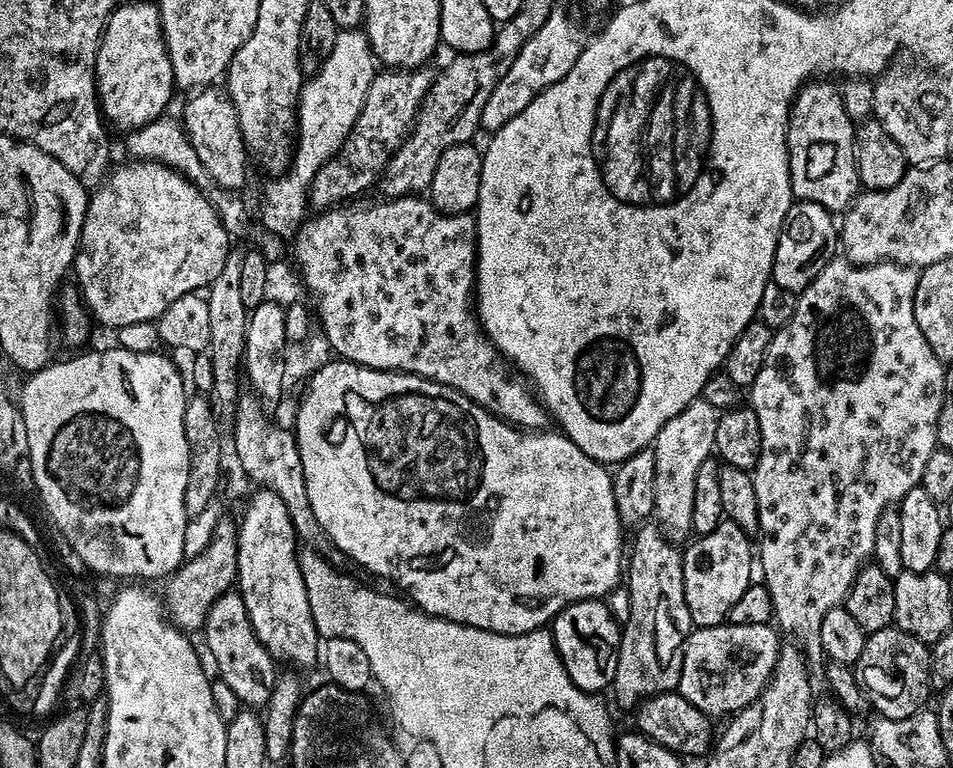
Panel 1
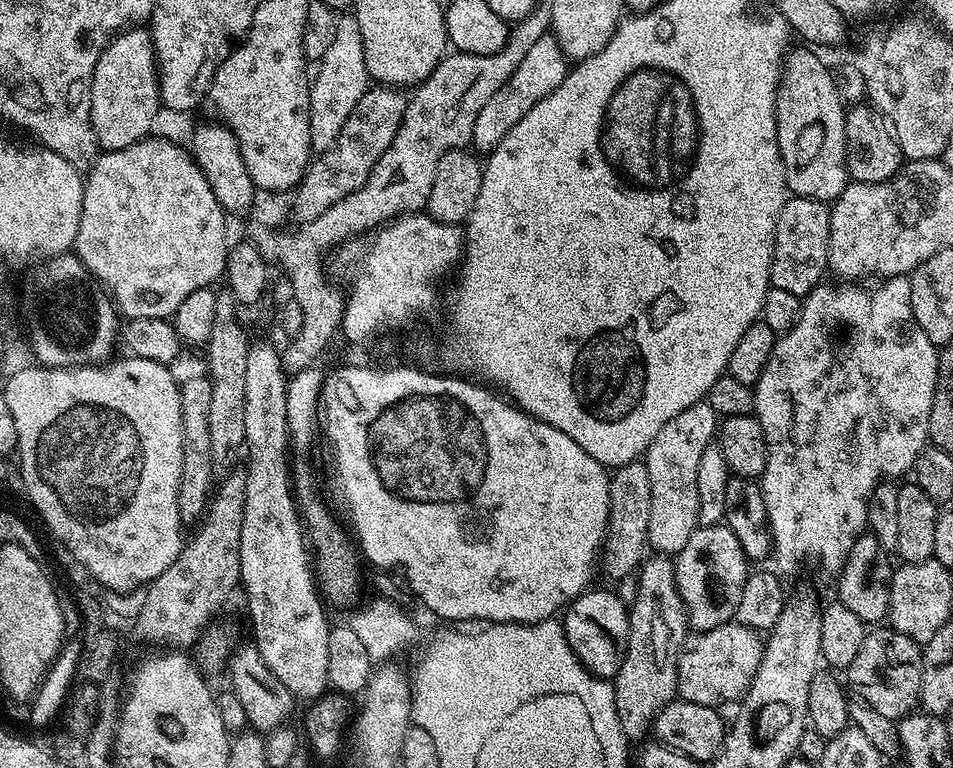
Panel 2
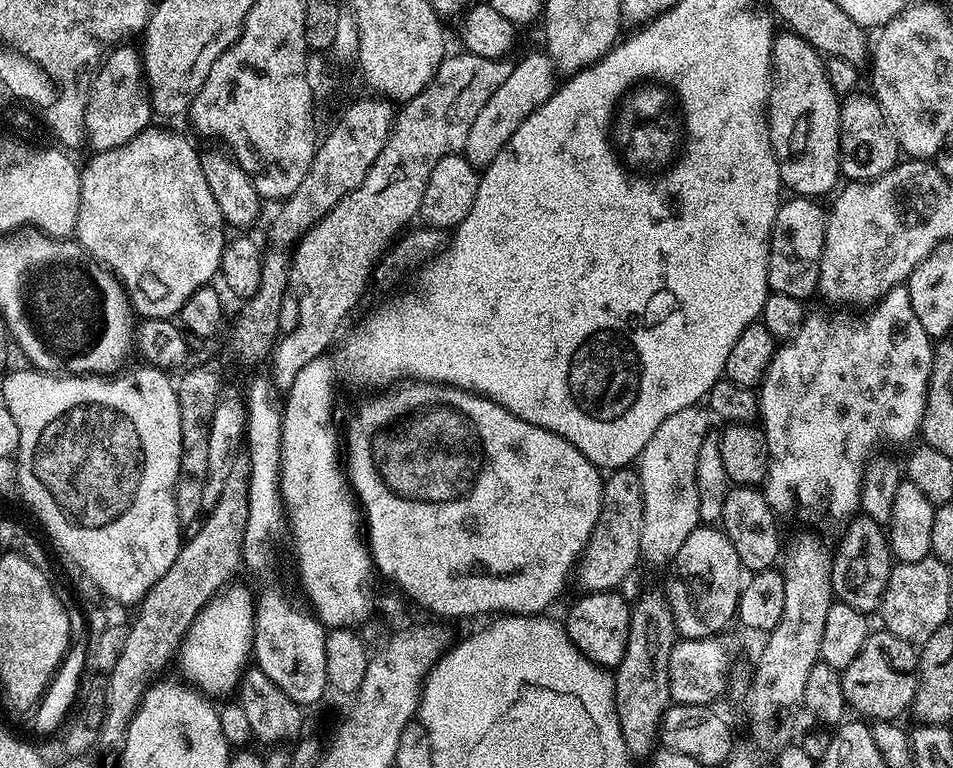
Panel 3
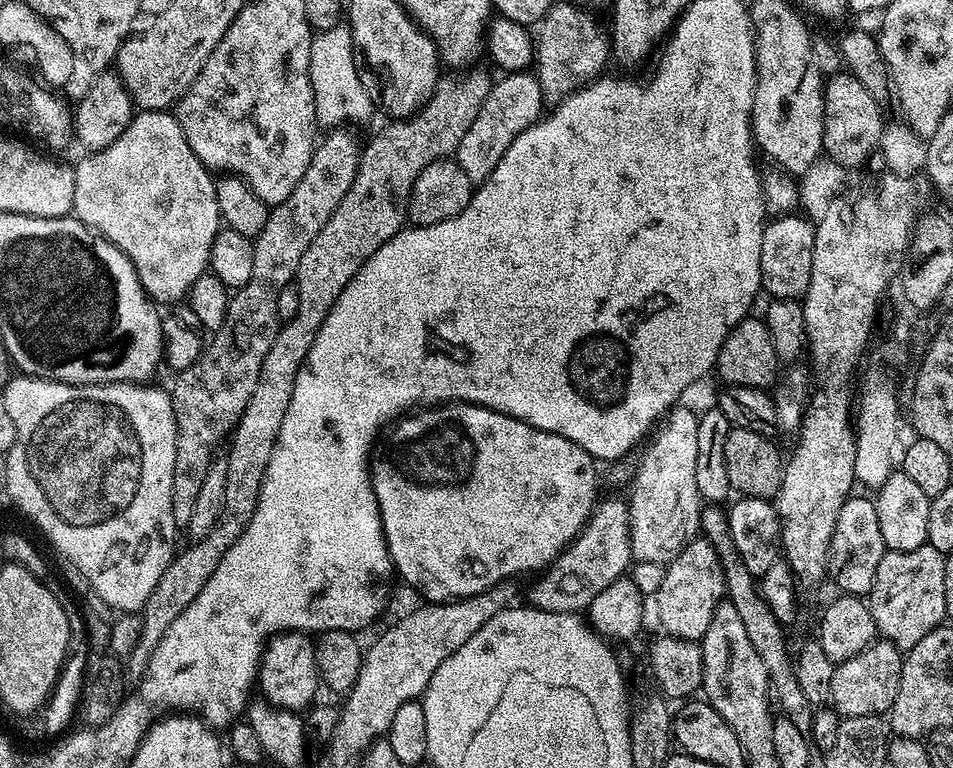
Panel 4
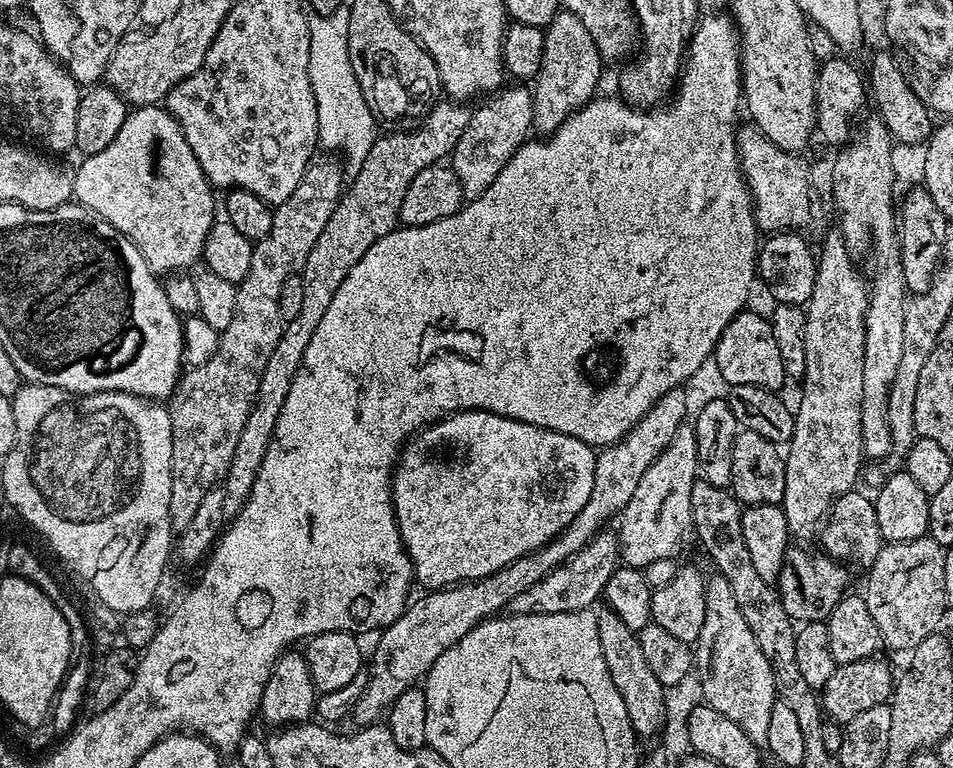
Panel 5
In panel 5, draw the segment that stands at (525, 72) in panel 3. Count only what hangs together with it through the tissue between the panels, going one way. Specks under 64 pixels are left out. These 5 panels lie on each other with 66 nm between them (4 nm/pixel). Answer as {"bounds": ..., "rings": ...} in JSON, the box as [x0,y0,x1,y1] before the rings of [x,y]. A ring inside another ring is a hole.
{"bounds":[450,87,534,197],"rings":[[[505,87],[499,95],[492,98],[497,100],[492,100],[481,108],[471,109],[470,122],[466,130],[462,130],[462,138],[458,138],[450,157],[450,167],[454,174],[458,174],[458,182],[462,182],[465,197],[482,195],[490,182],[502,174],[502,166],[510,162],[510,158],[526,143],[533,131],[534,102],[531,87],[516,87],[520,88]]]}

